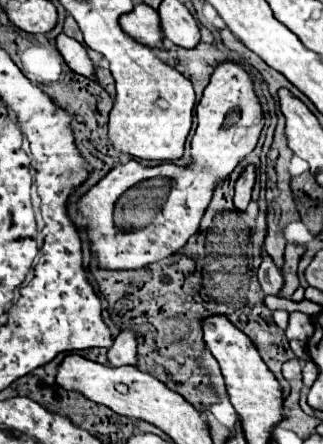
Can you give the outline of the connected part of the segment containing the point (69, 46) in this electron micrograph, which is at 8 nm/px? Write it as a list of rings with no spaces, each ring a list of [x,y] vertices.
[[[60,34],[60,36],[56,38],[56,48],[60,50],[64,62],[66,62],[76,74],[80,74],[80,76],[84,76],[84,78],[88,78],[88,80],[92,80],[92,82],[98,82],[94,64],[92,64],[92,60],[88,58],[86,48],[84,48],[80,42],[76,42],[74,38],[70,38],[70,36],[66,36],[66,34]]]

